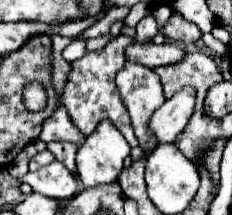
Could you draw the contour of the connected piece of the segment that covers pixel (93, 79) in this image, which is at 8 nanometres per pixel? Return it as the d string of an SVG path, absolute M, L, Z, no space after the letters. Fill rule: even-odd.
M120 35L118 39L110 41L104 47L104 51L100 51L100 53L86 53L82 59L72 63L72 69L68 73L68 81L66 81L66 87L64 87L64 93L62 93L62 103L64 103L72 123L84 135L90 135L92 131L96 131L100 121L108 119L126 137L128 145L136 147L138 141L134 137L134 131L132 131L132 125L130 125L130 119L128 119L128 111L124 109L122 101L120 101L118 87L114 85L116 73L120 69L124 69L124 57L120 57L120 45L122 45L124 39L128 41L128 37Z

